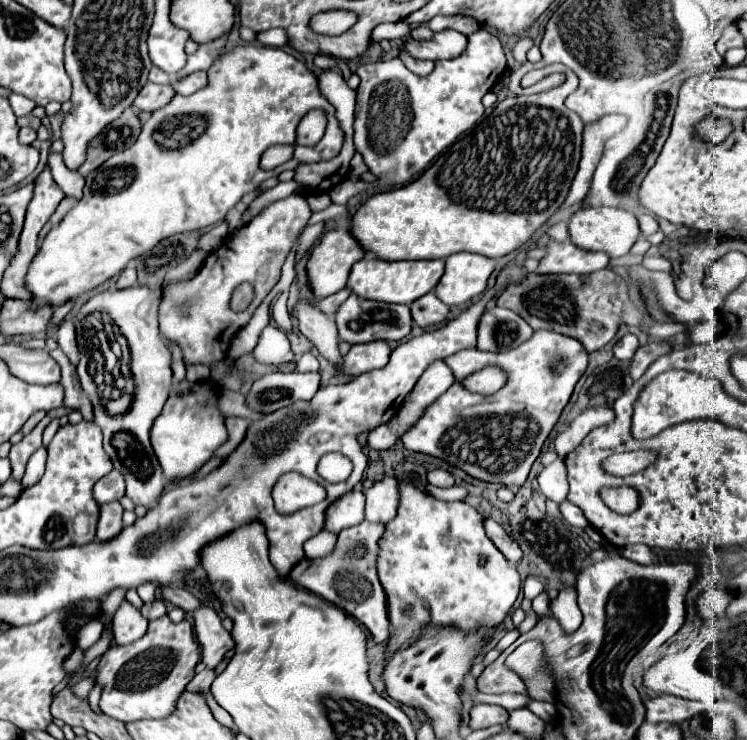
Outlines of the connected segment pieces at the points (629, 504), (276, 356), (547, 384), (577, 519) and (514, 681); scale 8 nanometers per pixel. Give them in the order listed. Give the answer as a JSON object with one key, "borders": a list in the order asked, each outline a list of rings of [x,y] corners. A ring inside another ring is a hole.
{"borders":[[[[616,486],[616,488],[602,488],[600,498],[604,504],[620,514],[634,512],[640,506],[640,494],[632,486]]],[[[268,325],[262,331],[253,355],[258,362],[282,364],[288,360],[290,352],[292,350],[287,334],[273,325]]],[[[536,330],[530,340],[526,340],[524,344],[520,344],[518,348],[510,352],[504,352],[504,356],[494,356],[494,352],[482,352],[478,348],[472,348],[472,350],[460,350],[458,354],[448,356],[446,364],[452,368],[456,382],[450,386],[450,390],[446,390],[438,400],[434,400],[434,404],[430,404],[422,412],[418,422],[410,430],[406,430],[400,440],[404,442],[408,450],[442,458],[448,464],[468,472],[470,476],[478,480],[498,482],[508,488],[520,488],[526,482],[528,472],[540,454],[544,440],[548,438],[564,406],[568,404],[576,382],[586,372],[588,352],[576,338],[570,338],[552,330]],[[488,364],[502,366],[504,372],[508,374],[508,384],[494,396],[478,396],[464,390],[460,380]]],[[[564,500],[564,502],[560,502],[560,512],[562,512],[562,516],[564,516],[564,520],[568,522],[568,524],[572,524],[572,526],[576,526],[576,528],[586,528],[588,526],[588,520],[582,516],[582,510],[576,506],[576,504],[572,504],[570,500]]],[[[504,650],[492,664],[488,664],[476,678],[476,688],[484,694],[504,694],[504,692],[526,692],[520,676],[504,666],[510,652]]]]}

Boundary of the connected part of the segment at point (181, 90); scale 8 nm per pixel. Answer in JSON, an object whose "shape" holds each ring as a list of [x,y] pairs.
{"shape":[[[194,72],[194,74],[190,74],[188,78],[184,78],[184,80],[176,82],[176,84],[172,84],[172,86],[176,88],[178,94],[190,96],[190,94],[194,94],[196,90],[204,88],[206,84],[208,84],[208,74],[206,74],[206,72]]]}

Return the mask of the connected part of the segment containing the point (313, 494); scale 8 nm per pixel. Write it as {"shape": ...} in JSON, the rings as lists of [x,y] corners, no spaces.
{"shape":[[[290,472],[290,474],[284,474],[276,482],[276,486],[272,490],[272,498],[274,498],[276,510],[280,514],[292,514],[292,512],[296,512],[300,508],[324,500],[326,491],[320,484],[316,484],[314,480],[310,480],[310,478],[302,476],[302,474]]]}

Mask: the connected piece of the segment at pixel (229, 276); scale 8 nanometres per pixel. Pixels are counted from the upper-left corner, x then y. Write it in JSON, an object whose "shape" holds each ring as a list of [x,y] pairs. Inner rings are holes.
{"shape":[[[302,192],[276,200],[268,204],[258,216],[254,216],[234,238],[230,236],[218,250],[214,250],[202,270],[188,282],[174,282],[162,290],[160,302],[160,332],[164,338],[178,342],[188,364],[210,366],[224,358],[232,336],[248,324],[254,310],[270,294],[270,290],[280,280],[282,264],[290,250],[294,248],[300,232],[308,224],[312,210],[306,204]],[[238,284],[254,284],[256,298],[244,312],[234,312],[230,308],[232,292]]]}

